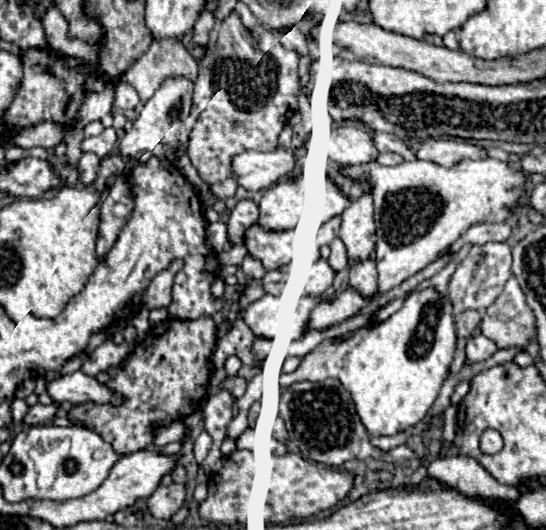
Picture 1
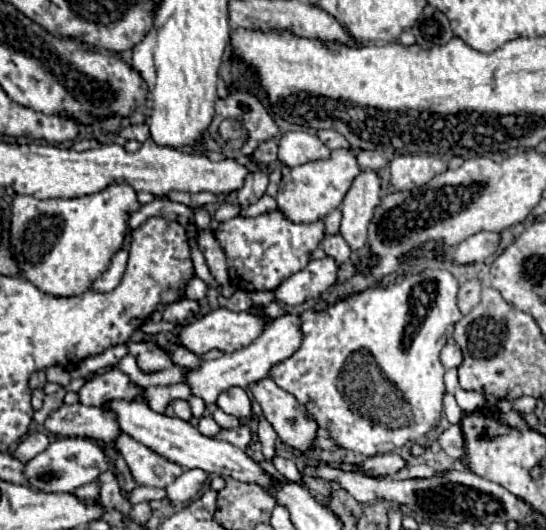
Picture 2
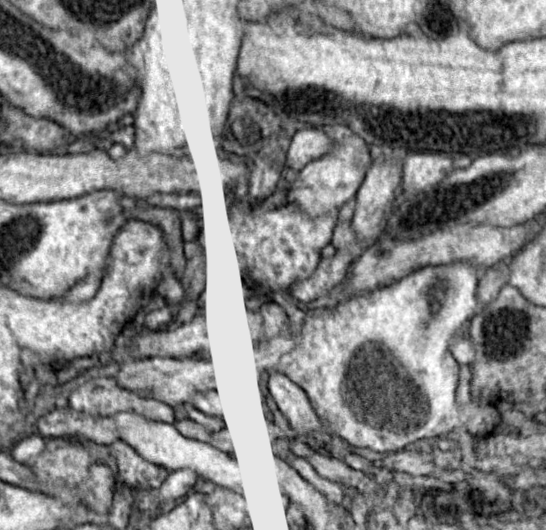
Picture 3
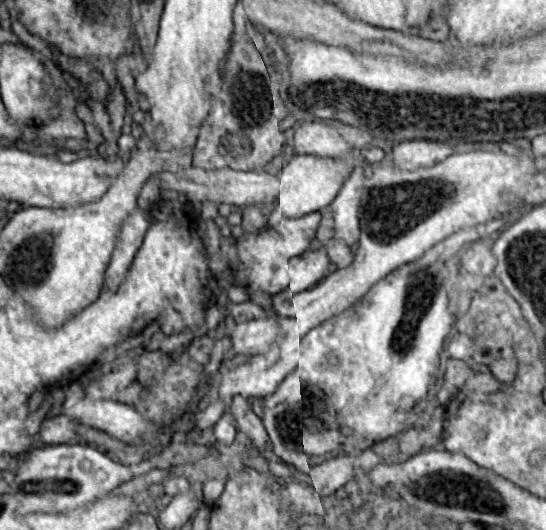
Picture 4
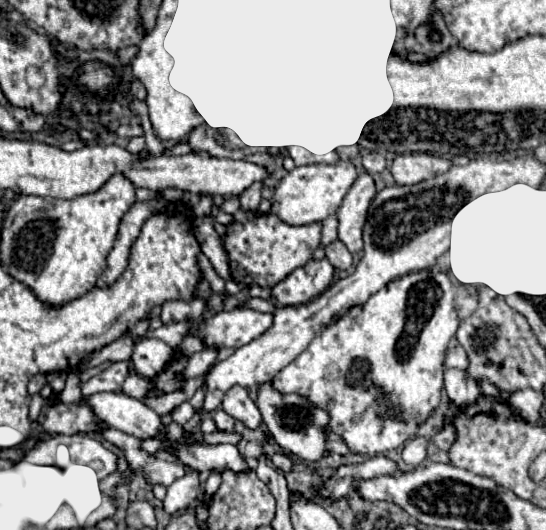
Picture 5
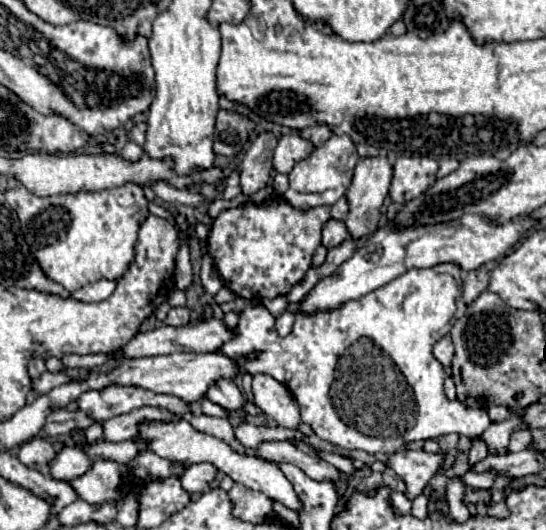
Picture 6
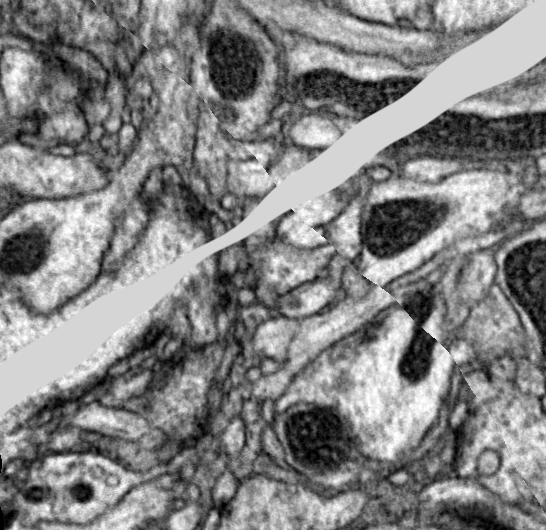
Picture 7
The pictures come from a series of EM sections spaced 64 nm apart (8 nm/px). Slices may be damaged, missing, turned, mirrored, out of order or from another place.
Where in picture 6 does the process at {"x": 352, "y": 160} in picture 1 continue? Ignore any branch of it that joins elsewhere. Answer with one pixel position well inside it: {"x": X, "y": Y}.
{"x": 291, "y": 149}

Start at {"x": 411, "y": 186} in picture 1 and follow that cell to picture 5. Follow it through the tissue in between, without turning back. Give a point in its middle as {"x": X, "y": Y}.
{"x": 409, "y": 228}

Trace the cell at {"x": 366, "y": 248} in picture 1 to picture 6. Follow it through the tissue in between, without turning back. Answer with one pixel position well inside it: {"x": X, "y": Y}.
{"x": 372, "y": 180}

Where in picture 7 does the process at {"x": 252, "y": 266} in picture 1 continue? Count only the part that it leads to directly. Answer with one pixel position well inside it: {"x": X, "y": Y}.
{"x": 267, "y": 297}

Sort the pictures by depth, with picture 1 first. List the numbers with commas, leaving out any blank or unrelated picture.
1, 7, 4, 5, 2, 3, 6

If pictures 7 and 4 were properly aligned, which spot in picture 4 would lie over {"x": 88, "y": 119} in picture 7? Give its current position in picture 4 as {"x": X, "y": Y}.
{"x": 87, "y": 128}

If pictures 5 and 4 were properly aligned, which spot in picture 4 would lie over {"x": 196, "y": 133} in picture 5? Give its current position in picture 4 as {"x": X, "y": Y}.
{"x": 198, "y": 144}

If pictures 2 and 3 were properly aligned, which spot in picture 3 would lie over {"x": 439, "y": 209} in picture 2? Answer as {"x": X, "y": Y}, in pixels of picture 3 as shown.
{"x": 452, "y": 206}

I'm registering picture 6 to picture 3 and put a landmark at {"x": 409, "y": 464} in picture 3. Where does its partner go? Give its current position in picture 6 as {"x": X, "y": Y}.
{"x": 401, "y": 466}

